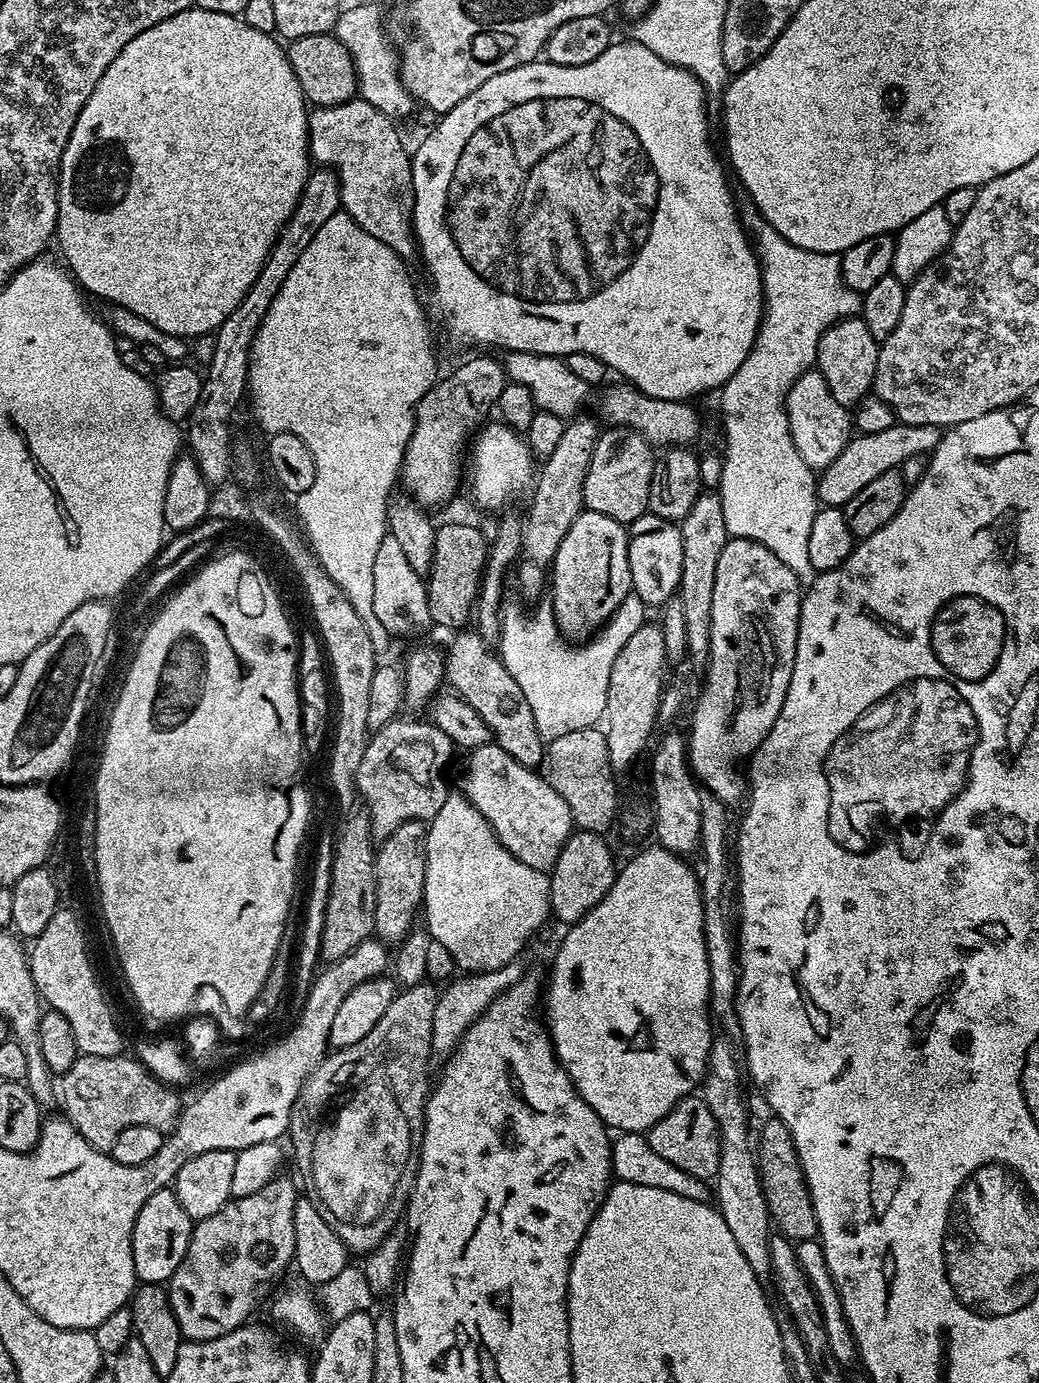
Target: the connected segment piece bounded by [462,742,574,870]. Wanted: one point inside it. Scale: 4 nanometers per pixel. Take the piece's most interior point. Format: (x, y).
(532, 821)

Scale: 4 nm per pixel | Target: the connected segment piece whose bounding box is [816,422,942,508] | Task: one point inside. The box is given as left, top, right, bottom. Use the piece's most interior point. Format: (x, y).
(866, 455)

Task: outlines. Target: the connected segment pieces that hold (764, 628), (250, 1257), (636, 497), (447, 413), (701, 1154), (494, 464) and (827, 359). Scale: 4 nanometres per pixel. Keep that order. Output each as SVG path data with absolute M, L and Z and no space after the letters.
M732 538L727 541L718 557L717 574L714 579L713 609L711 611L713 622L710 624L708 665L703 673L705 675L704 689L701 690L700 697L696 700L696 709L692 712L692 733L689 731L686 736L688 761L695 779L703 787L710 789L724 805L732 806L732 803L740 796L740 784L736 781L736 767L739 766L740 760L747 761L752 753L759 750L766 738L766 734L770 734L774 722L778 722L778 714L782 710L782 702L786 702L786 690L790 690L790 674L794 670L794 654L798 646L801 599L802 586L798 582L798 578L794 578L794 570L790 570L790 566L778 562L778 558L774 558L774 554L770 554L770 550L766 550L766 546L762 546L753 540Z
M280 1174L262 1186L262 1190L249 1196L237 1196L224 1204L218 1214L195 1221L186 1258L182 1258L166 1288L184 1340L213 1340L249 1323L251 1316L248 1315L255 1310L264 1292L264 1284L278 1279L287 1268L293 1267L296 1258L294 1206L297 1199L295 1182Z
M612 426L604 431L596 437L594 454L586 470L584 506L587 511L606 514L606 518L614 518L619 524L631 526L638 517L648 512L650 478L656 465L652 456L654 448L633 428Z
M476 356L442 380L417 402L412 437L404 452L402 482L412 491L411 499L424 506L444 504L459 490L460 459L465 459L466 445L481 427L480 416L493 411L506 383L503 363L492 356Z
M699 1095L686 1096L677 1102L653 1128L648 1129L646 1137L655 1153L661 1158L666 1158L666 1161L672 1162L674 1166L678 1166L678 1169L705 1182L720 1175L720 1131L714 1122L714 1114L710 1114L710 1106L706 1106L706 1102Z
M502 422L483 425L475 435L470 448L470 460L472 456L472 496L480 508L500 508L511 496L516 496L524 487L527 489L534 480L534 468L532 462L534 455L521 435Z
M851 318L838 321L827 329L818 342L815 367L826 378L830 394L838 398L844 408L851 409L860 403L863 396L873 391L874 374L878 370L880 344L870 334L863 318Z

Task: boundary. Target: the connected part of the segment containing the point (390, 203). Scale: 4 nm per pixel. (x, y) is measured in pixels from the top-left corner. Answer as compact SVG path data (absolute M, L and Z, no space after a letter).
M361 98L347 100L333 108L311 109L308 118L308 150L317 165L335 170L340 177L340 203L350 219L358 222L366 234L374 234L378 242L390 246L397 256L416 256L418 245L412 230L412 207L414 206L414 182L412 181L412 156L402 146L393 117L376 109Z

